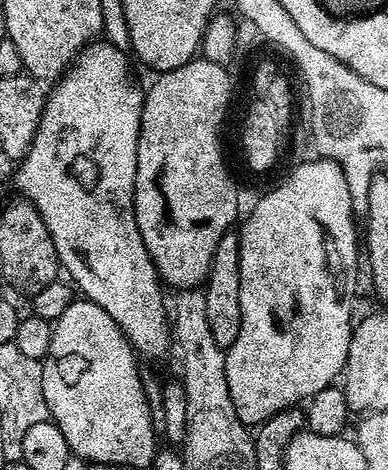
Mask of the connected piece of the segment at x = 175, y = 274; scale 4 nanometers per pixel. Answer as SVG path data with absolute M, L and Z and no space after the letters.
M195 58L184 66L176 66L176 70L168 70L157 77L151 88L145 89L142 98L142 117L140 118L140 138L136 154L136 182L134 183L134 217L136 226L140 228L140 238L144 238L144 246L148 246L148 254L158 271L158 279L163 285L174 287L174 290L194 290L205 285L206 275L210 273L212 258L216 254L216 246L224 234L235 227L238 216L238 188L226 169L226 160L222 157L222 119L226 116L226 107L230 104L230 76L223 65Z

